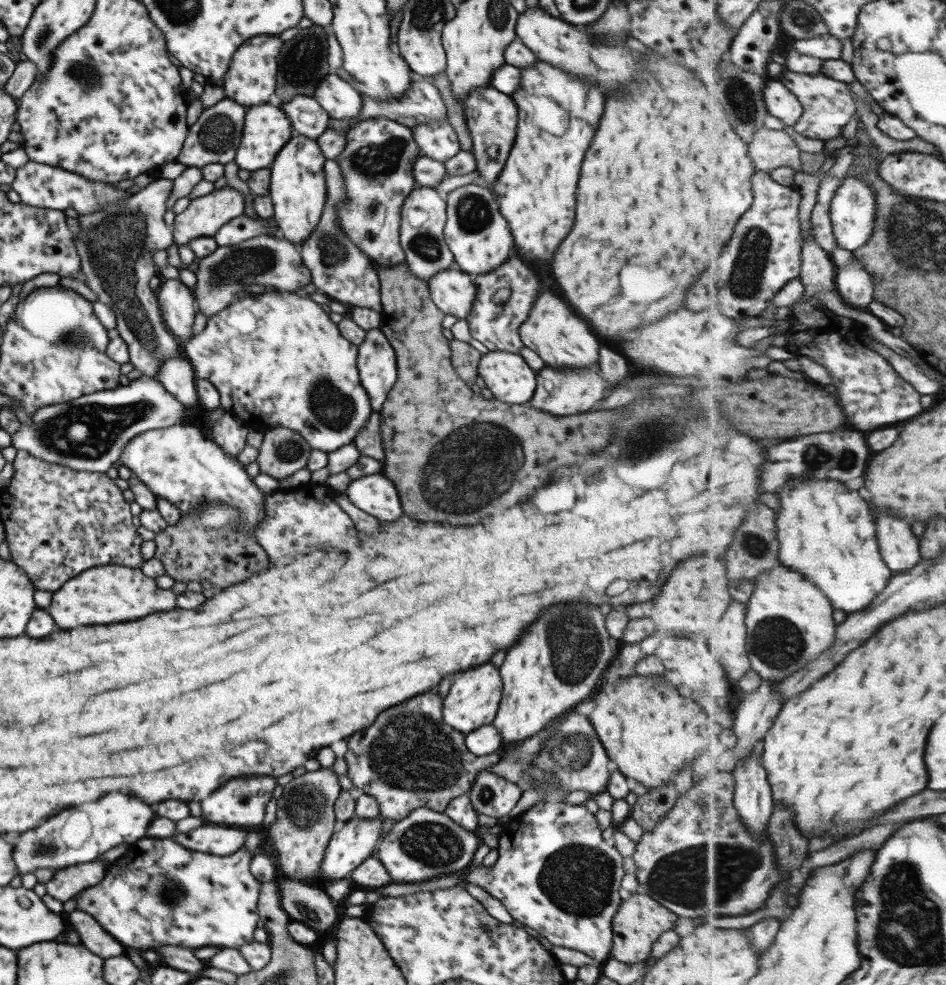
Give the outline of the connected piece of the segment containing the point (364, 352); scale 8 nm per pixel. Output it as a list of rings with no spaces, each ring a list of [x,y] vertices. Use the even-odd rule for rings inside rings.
[[[379,328],[366,331],[364,341],[358,345],[356,366],[360,382],[370,397],[372,410],[380,411],[384,401],[387,399],[388,393],[398,380],[398,368],[396,364],[396,352]]]

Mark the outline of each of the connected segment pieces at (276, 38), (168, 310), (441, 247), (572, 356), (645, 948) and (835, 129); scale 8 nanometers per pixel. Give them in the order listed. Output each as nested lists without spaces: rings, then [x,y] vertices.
[[[278,34],[258,35],[250,37],[234,52],[230,66],[224,73],[222,88],[225,96],[242,104],[244,107],[256,106],[262,103],[268,103],[273,100],[270,98],[275,94],[276,75],[279,70],[280,47],[282,39]]]
[[[163,278],[156,294],[168,330],[180,341],[190,340],[197,313],[193,292],[180,279]]]
[[[418,186],[407,197],[401,210],[400,246],[405,252],[410,272],[414,272],[416,278],[422,278],[426,283],[436,272],[442,272],[442,270],[453,267],[458,268],[443,234],[447,222],[446,208],[447,202],[440,198],[435,189]]]
[[[550,292],[540,294],[528,318],[520,325],[519,334],[525,346],[542,358],[550,368],[592,368],[599,360],[600,344],[586,322],[578,318],[562,300]]]
[[[642,893],[625,894],[612,922],[614,932],[611,956],[626,964],[646,961],[660,935],[673,930],[678,916],[660,906],[651,896]]]
[[[786,70],[780,80],[799,96],[805,106],[805,113],[794,126],[798,133],[814,140],[837,139],[844,134],[844,128],[858,115],[858,102],[847,82],[836,80],[835,77],[820,74],[804,74]]]

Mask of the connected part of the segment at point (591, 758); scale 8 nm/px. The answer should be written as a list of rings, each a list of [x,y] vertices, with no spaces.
[[[579,711],[560,719],[560,726],[542,744],[531,766],[555,776],[557,786],[567,793],[573,790],[585,790],[595,796],[604,792],[609,782],[608,760],[610,760],[608,753],[600,742],[590,719],[587,718],[586,712]]]

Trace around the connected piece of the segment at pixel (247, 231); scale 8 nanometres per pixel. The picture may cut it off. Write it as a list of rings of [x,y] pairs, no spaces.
[[[246,215],[230,220],[220,228],[220,231],[213,237],[218,246],[229,246],[240,244],[256,236],[265,235],[267,223],[251,219]]]

